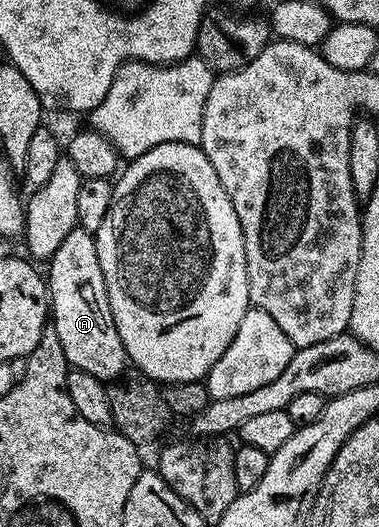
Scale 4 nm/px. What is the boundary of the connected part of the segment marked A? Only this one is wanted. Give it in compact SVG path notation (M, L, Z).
M76 226L48 260L49 314L56 329L56 337L60 337L60 345L64 345L64 357L70 362L71 368L92 373L92 377L103 381L113 381L127 370L128 360L116 329L116 321L112 317L94 240L93 234L82 226Z

